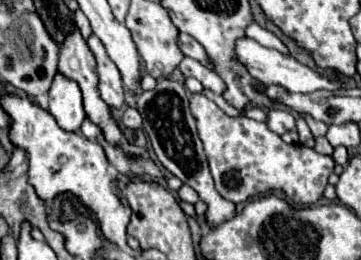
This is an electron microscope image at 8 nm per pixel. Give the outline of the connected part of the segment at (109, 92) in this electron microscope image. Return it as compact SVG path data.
M90 36L88 48L92 50L94 60L96 60L100 98L110 108L120 108L124 104L124 84L122 84L122 76L120 76L116 64L110 60L110 56L106 54L104 44L96 36Z

